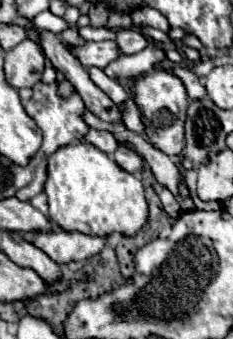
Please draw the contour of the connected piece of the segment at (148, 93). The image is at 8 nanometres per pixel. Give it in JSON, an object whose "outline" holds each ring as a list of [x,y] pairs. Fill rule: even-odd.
{"outline":[[[156,68],[136,80],[134,102],[142,114],[142,122],[146,124],[148,140],[168,156],[182,154],[182,150],[184,150],[184,120],[186,120],[186,108],[188,108],[188,94],[186,94],[186,88],[182,86],[182,80],[174,78],[174,74],[170,74],[162,68]]]}

